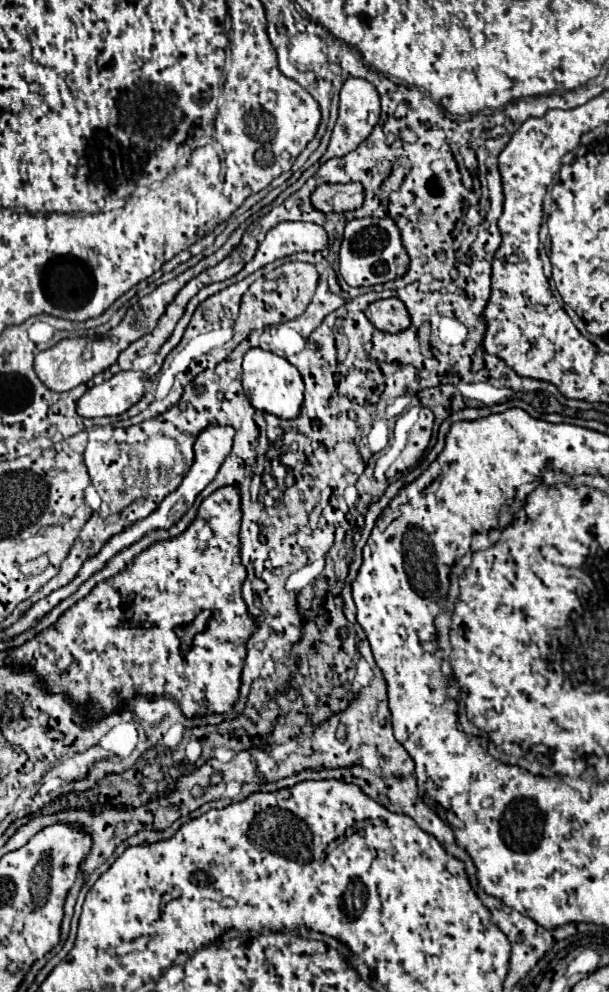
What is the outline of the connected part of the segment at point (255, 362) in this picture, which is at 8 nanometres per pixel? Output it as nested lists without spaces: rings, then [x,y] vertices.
[[[250,349],[244,355],[244,363],[242,363],[242,385],[244,385],[244,393],[250,399],[250,403],[256,409],[274,413],[282,419],[294,419],[300,411],[302,399],[304,399],[304,381],[302,375],[298,373],[298,369],[294,365],[290,365],[284,357],[274,355],[272,351],[264,351],[264,349]]]

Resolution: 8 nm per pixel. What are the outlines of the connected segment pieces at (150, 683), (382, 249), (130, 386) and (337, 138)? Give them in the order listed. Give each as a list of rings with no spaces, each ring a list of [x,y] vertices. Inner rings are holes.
[[[220,487],[216,489],[212,495],[208,495],[200,507],[198,513],[194,517],[194,521],[186,527],[186,531],[182,531],[178,537],[174,539],[164,539],[164,541],[156,541],[154,545],[150,545],[148,549],[144,549],[140,555],[136,555],[130,565],[126,565],[126,569],[122,569],[118,575],[98,583],[84,599],[80,599],[76,605],[72,605],[68,611],[62,613],[62,617],[50,625],[48,629],[44,629],[42,633],[38,633],[32,639],[32,667],[44,677],[46,685],[50,691],[64,691],[72,701],[76,703],[88,703],[90,715],[92,717],[100,717],[104,713],[110,713],[118,707],[124,705],[126,699],[130,699],[134,693],[140,695],[148,695],[148,697],[158,697],[158,695],[170,695],[178,701],[182,713],[186,717],[194,717],[194,715],[206,715],[206,713],[226,713],[232,709],[232,705],[238,699],[238,689],[240,689],[240,671],[246,659],[246,641],[248,637],[256,631],[256,623],[250,617],[246,603],[240,595],[240,587],[244,583],[246,577],[246,569],[240,563],[240,519],[242,519],[242,511],[240,511],[240,489],[238,487]],[[128,595],[134,595],[132,601],[126,601]],[[200,611],[210,611],[210,619],[206,623],[206,629],[202,633],[196,633],[192,637],[190,647],[184,651],[184,645],[180,643],[178,635],[174,633],[176,625],[184,625],[190,623]]]
[[[364,217],[346,223],[340,247],[340,273],[348,285],[376,285],[402,277],[408,271],[410,259],[404,251],[400,229],[390,217]]]
[[[120,371],[112,379],[88,389],[78,405],[80,417],[116,417],[130,409],[144,395],[144,373]]]
[[[346,79],[340,91],[340,115],[332,131],[328,151],[320,157],[320,163],[326,163],[332,157],[344,157],[346,153],[354,151],[372,133],[378,119],[380,119],[380,95],[376,87],[372,87],[372,83],[366,79]]]

